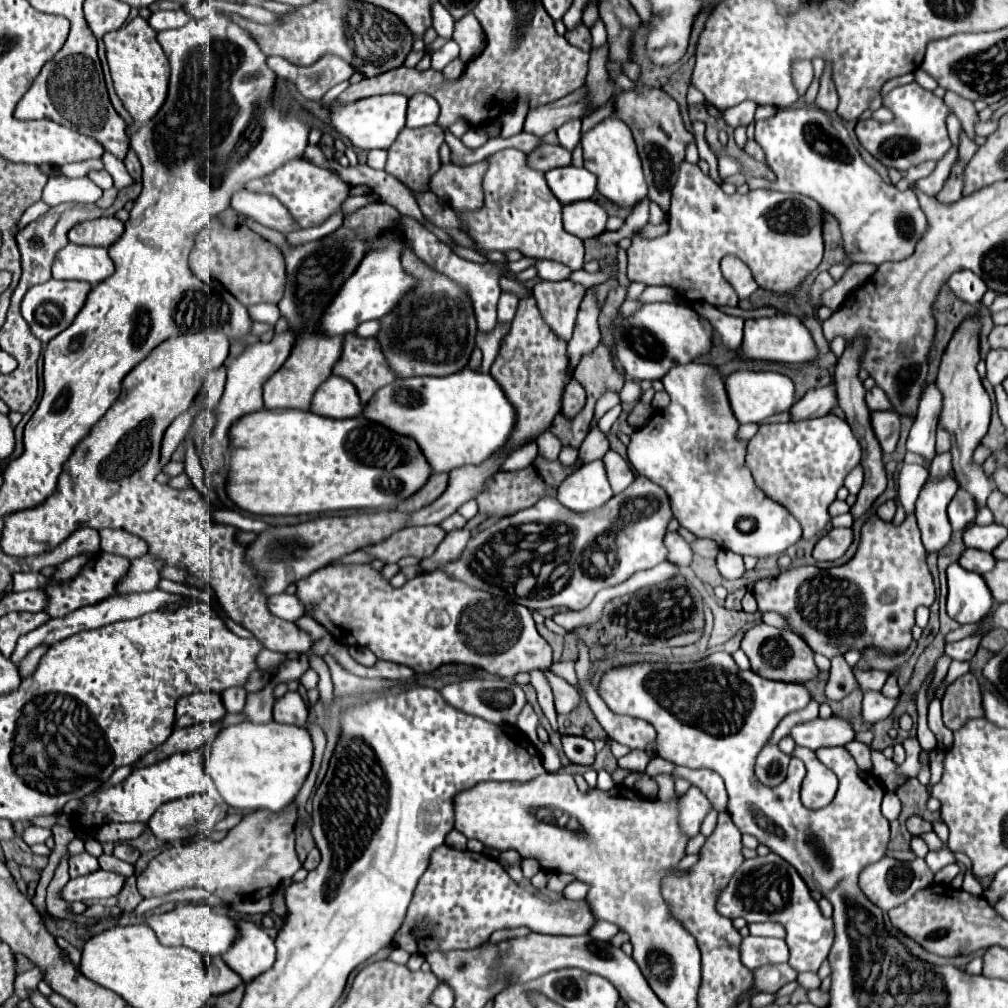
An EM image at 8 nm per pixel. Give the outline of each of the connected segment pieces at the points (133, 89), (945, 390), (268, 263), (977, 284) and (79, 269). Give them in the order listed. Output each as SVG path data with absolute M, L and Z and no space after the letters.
M140 16L132 19L120 30L108 32L104 36L106 58L110 64L116 94L120 96L124 108L132 114L134 122L138 124L146 124L148 120L152 120L162 108L162 104L166 102L166 94L168 94L170 62L162 46L158 44L156 36L158 32Z
M978 316L964 320L964 324L956 330L956 334L952 336L952 340L950 340L950 344L948 344L944 356L942 356L940 372L938 372L938 378L936 378L936 388L942 392L940 424L950 434L950 440L952 440L950 454L952 454L952 466L954 466L956 480L958 480L962 490L972 494L976 508L984 508L994 486L992 486L992 480L984 474L982 464L974 462L974 450L988 432L992 404L990 404L990 396L984 390L980 376L976 372L976 364L980 360L978 332L980 332Z
M212 222L212 226L196 236L190 266L204 282L224 282L224 286L228 286L228 290L232 290L232 294L236 294L246 306L258 302L278 304L280 290L284 288L284 258L280 258L280 250L268 240L260 240L256 232L224 230L218 222Z
M960 270L960 272L954 272L950 278L948 278L948 288L964 302L968 304L978 304L986 292L986 286L984 286L984 280L980 276L976 276L974 272L970 270Z
M64 246L52 264L52 278L56 280L84 280L92 286L106 280L114 272L114 262L106 248L92 246Z

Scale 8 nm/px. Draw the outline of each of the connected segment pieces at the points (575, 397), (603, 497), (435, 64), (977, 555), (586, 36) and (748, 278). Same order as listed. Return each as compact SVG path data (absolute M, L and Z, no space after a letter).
M572 378L568 384L566 384L566 390L564 390L564 396L562 396L562 412L564 416L576 416L582 408L584 408L584 402L586 402L586 392L584 388Z
M602 460L588 462L576 474L568 476L558 490L558 500L574 512L592 512L602 508L612 496L614 492Z
M450 42L452 44L452 48L440 48L440 50L436 50L434 54L432 54L432 68L436 68L436 70L442 70L446 64L450 64L452 60L456 60L458 56L460 56L460 48L456 48L456 44L454 42Z
M968 548L958 562L962 568L978 572L978 574L986 574L996 566L996 558L990 552L982 552L982 550L972 550Z
M580 22L574 30L568 30L564 36L566 36L568 42L572 42L574 46L578 46L578 48L582 48L582 50L590 50L590 48L592 48L590 30L588 30L588 26L586 26L584 22Z
M726 256L722 260L722 274L730 282L730 286L736 290L740 300L748 298L752 292L758 290L758 284L756 284L750 268L734 256Z

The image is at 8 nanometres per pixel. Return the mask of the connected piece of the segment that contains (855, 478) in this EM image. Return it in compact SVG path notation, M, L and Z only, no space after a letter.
M856 466L844 480L844 486L848 488L850 494L858 494L860 488L862 488L862 482L864 482L864 468L862 466Z

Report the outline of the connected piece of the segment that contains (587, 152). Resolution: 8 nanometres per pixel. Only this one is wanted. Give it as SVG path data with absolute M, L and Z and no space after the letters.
M606 118L596 124L590 132L582 136L584 166L598 176L598 192L612 200L616 206L632 210L638 202L648 198L648 184L644 180L642 162L636 154L636 144L632 142L632 132L628 126L618 122L618 118Z

